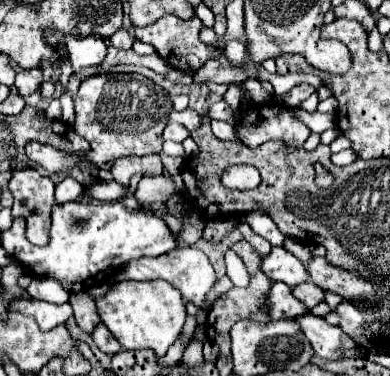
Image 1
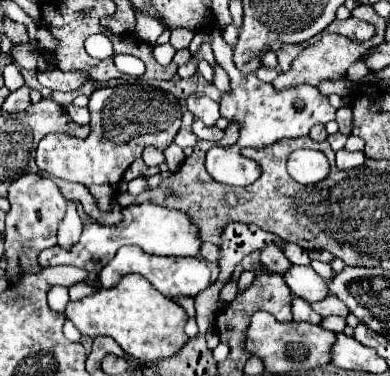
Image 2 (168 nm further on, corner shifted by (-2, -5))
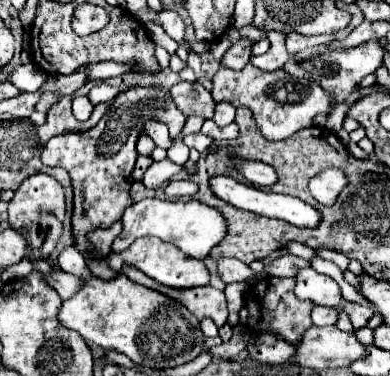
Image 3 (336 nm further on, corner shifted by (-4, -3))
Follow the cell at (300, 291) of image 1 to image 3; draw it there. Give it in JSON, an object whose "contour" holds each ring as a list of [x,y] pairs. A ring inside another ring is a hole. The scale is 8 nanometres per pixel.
{"contour":[[[343,302],[337,310],[349,312],[349,318],[351,318],[355,330],[365,328],[369,324],[369,320],[373,318],[373,310],[371,308],[365,308],[365,306],[359,306],[359,304],[353,304],[353,302]]]}

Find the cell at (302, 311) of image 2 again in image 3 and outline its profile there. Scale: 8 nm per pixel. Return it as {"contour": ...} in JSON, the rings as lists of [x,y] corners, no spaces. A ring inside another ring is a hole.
{"contour":[[[315,306],[315,308],[313,308],[311,318],[313,318],[313,324],[317,324],[317,326],[331,326],[331,324],[335,324],[335,322],[337,322],[339,312],[337,312],[335,308]]]}

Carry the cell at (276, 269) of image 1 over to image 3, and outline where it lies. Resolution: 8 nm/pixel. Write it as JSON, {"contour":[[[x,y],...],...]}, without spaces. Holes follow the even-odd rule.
{"contour":[[[303,268],[297,274],[295,294],[301,300],[311,300],[317,306],[337,308],[341,304],[341,290],[337,282],[329,276],[315,272],[313,268]]]}

